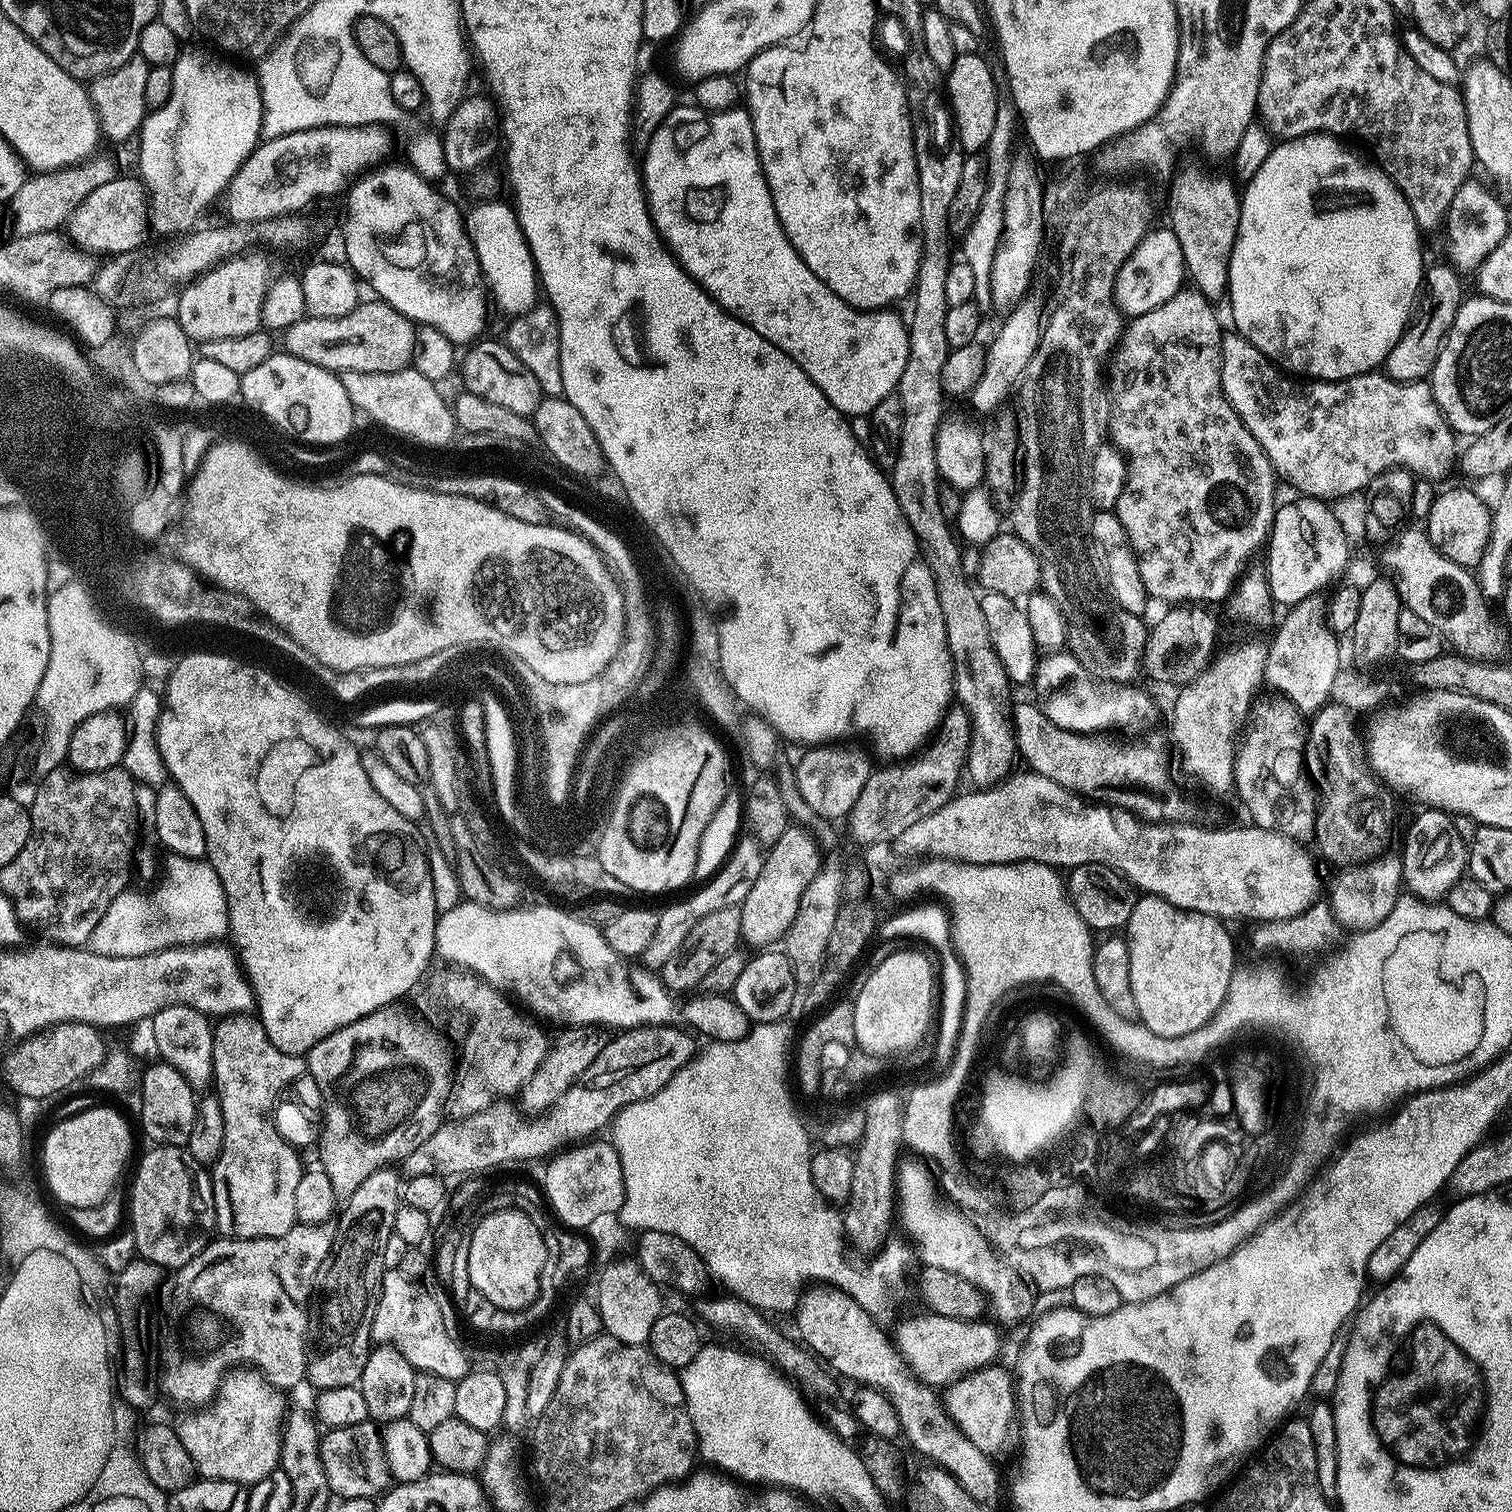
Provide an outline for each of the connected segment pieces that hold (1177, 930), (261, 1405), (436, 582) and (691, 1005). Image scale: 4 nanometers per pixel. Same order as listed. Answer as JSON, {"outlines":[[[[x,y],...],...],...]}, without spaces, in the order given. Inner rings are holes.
{"outlines":[[[[1144,894],[1135,901],[1126,927],[1126,939],[1130,950],[1130,986],[1134,989],[1139,1023],[1163,1039],[1173,1040],[1204,1028],[1212,1021],[1237,971],[1236,948],[1232,945],[1231,934],[1224,928],[1227,927],[1215,916],[1187,912],[1157,896]]],[[[255,1370],[230,1372],[207,1410],[193,1411],[185,1415],[188,1417],[181,1424],[175,1425],[178,1438],[182,1446],[186,1446],[186,1454],[190,1454],[197,1473],[206,1480],[225,1480],[251,1486],[266,1478],[266,1474],[277,1471],[280,1463],[280,1430],[286,1415],[284,1400],[280,1396],[283,1396],[281,1389],[273,1388]]],[[[216,442],[204,453],[202,461],[187,481],[186,498],[187,494],[188,520],[192,523],[192,533],[188,536],[188,549],[182,553],[183,559],[197,573],[217,575],[224,582],[234,582],[241,580],[240,578],[248,580],[246,591],[255,600],[260,600],[263,608],[274,609],[280,622],[294,626],[298,638],[304,639],[309,647],[325,657],[330,664],[359,666],[367,663],[391,663],[394,660],[411,662],[452,643],[481,644],[484,640],[492,640],[499,648],[512,648],[516,655],[525,656],[533,663],[533,669],[549,682],[584,683],[602,675],[624,644],[623,590],[620,582],[599,550],[580,533],[565,526],[555,528],[556,524],[552,522],[518,522],[518,518],[481,500],[458,494],[412,489],[392,481],[386,475],[363,476],[352,485],[332,488],[330,494],[311,493],[309,489],[282,484],[275,474],[262,470],[262,465],[254,463],[254,457],[247,456],[244,448],[235,448],[231,442]]],[[[461,902],[454,910],[439,913],[436,956],[515,998],[533,1017],[553,1020],[559,1026],[605,1024],[616,1028],[612,1030],[627,1030],[672,1026],[679,1021],[717,1044],[738,1042],[748,1033],[748,1016],[742,1014],[731,995],[693,995],[688,998],[693,1000],[679,1008],[677,997],[664,987],[659,975],[640,970],[632,980],[629,961],[612,949],[596,925],[548,904],[520,907],[487,908],[485,904]],[[679,1016],[681,1021],[676,1020]]]]}

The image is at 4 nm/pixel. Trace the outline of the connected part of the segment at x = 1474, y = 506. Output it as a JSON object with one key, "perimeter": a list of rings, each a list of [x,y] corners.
{"perimeter":[[[1448,488],[1441,491],[1433,502],[1426,519],[1426,531],[1430,542],[1450,562],[1458,562],[1458,566],[1476,570],[1486,552],[1491,538],[1491,522],[1493,509],[1476,492],[1468,488]]]}

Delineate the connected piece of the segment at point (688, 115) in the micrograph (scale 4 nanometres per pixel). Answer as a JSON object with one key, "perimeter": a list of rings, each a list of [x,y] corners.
{"perimeter":[[[677,106],[646,141],[642,156],[642,179],[648,212],[669,252],[693,280],[714,297],[725,312],[737,316],[746,326],[758,330],[782,350],[826,394],[845,416],[868,416],[878,402],[897,391],[908,357],[908,330],[892,310],[851,308],[838,298],[802,262],[798,250],[786,238],[774,210],[770,186],[762,174],[756,149],[754,126],[743,107],[707,113],[703,108]]]}

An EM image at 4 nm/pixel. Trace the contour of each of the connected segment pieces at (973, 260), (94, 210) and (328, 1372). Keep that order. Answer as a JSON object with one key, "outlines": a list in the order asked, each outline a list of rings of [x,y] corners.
{"outlines":[[[[1000,86],[997,87],[996,93],[998,94],[998,118],[994,118],[994,131],[990,133],[990,142],[985,146],[982,153],[982,163],[986,177],[986,190],[982,194],[982,206],[978,206],[978,214],[974,214],[974,218],[970,222],[970,230],[966,230],[966,234],[962,237],[962,244],[964,244],[963,263],[968,264],[970,270],[974,273],[974,294],[972,298],[976,307],[984,314],[993,311],[992,294],[990,292],[990,272],[994,270],[994,256],[998,254],[998,242],[1002,238],[1002,230],[1004,229],[1006,178],[1010,178],[1010,166],[1014,159],[1013,153],[1010,154],[1008,151],[1012,148],[1012,139],[1015,138],[1016,132],[1018,136],[1018,117],[1010,90],[1007,86]]],[[[120,174],[110,182],[102,182],[98,190],[90,190],[90,194],[86,194],[68,215],[66,235],[81,252],[101,252],[101,257],[111,258],[141,247],[139,244],[150,229],[150,200],[143,183],[132,176]]],[[[385,1166],[374,1170],[374,1174],[370,1174],[370,1178],[366,1178],[366,1182],[362,1182],[358,1190],[354,1190],[343,1201],[342,1211],[335,1221],[336,1237],[332,1249],[326,1262],[322,1262],[314,1281],[314,1327],[310,1332],[310,1355],[306,1373],[307,1379],[312,1379],[313,1389],[360,1383],[360,1375],[370,1351],[374,1310],[380,1301],[380,1287],[384,1284],[384,1247],[389,1236],[394,1233],[394,1214],[398,1214],[402,1203],[402,1176],[394,1169],[395,1167]]]]}

